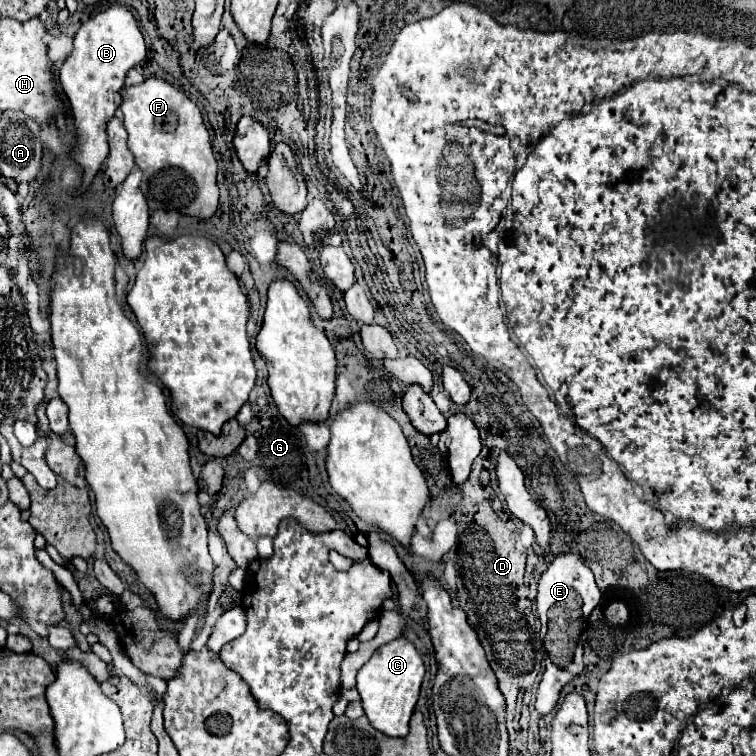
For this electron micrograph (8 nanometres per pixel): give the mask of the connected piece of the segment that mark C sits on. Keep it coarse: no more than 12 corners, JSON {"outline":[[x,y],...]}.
{"outline":[[409,640],[383,644],[357,674],[375,730],[407,736],[423,660]]}

